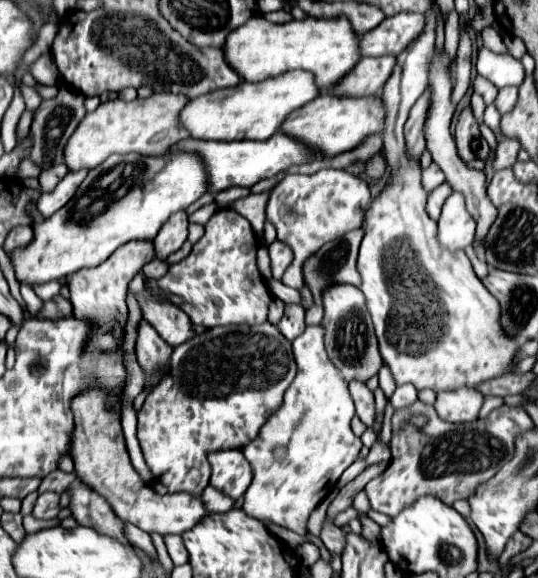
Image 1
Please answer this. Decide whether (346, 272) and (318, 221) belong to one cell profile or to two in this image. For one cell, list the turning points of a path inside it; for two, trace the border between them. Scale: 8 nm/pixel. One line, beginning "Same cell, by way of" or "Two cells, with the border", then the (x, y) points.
Two cells, with the border (305, 285), (302, 272), (303, 263), (324, 244), (341, 238), (348, 232), (357, 230), (359, 225), (364, 224)

